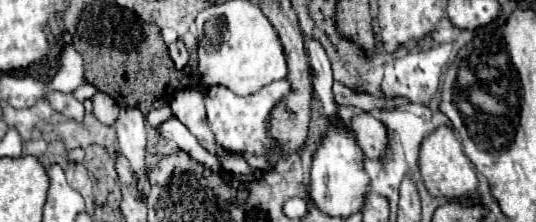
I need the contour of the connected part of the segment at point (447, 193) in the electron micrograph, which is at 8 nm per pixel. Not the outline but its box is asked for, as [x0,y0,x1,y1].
[418,126,478,198]

